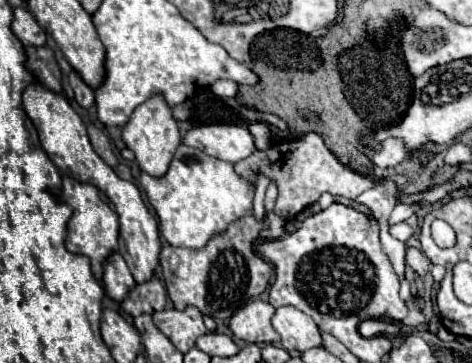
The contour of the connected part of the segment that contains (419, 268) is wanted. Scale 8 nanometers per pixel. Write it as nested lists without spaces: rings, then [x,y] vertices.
[[[410,248],[408,254],[406,254],[406,260],[408,260],[408,264],[416,270],[418,276],[426,276],[426,272],[428,272],[428,268],[430,268],[430,260],[428,260],[418,248]]]

